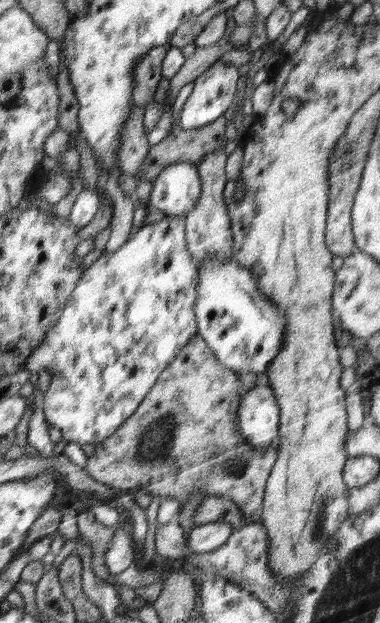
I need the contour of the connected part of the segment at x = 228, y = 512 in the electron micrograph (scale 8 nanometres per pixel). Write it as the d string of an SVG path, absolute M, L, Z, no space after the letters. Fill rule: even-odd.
M207 496L200 504L193 517L196 526L224 521L230 524L232 530L237 530L257 521L252 517L245 517L236 503L228 497Z

